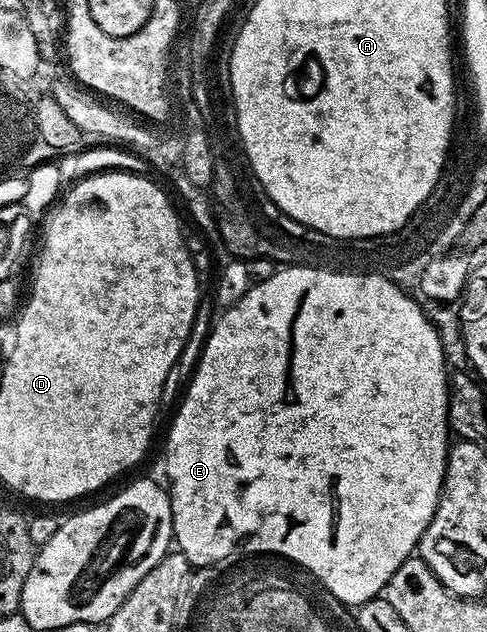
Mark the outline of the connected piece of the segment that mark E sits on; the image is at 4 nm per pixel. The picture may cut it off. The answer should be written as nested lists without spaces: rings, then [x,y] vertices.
[[[284,265],[276,269],[269,280],[261,280],[251,284],[248,290],[235,304],[224,309],[221,316],[215,322],[215,327],[211,330],[211,335],[207,338],[207,343],[203,346],[203,355],[199,358],[199,363],[195,366],[195,375],[191,378],[191,383],[187,386],[187,395],[183,398],[183,403],[179,406],[179,411],[175,414],[175,419],[171,422],[171,431],[167,434],[167,452],[165,459],[168,464],[169,497],[171,499],[171,515],[173,516],[173,542],[178,553],[184,554],[192,564],[192,567],[214,566],[216,562],[226,558],[234,559],[239,555],[277,555],[285,556],[288,563],[304,566],[333,597],[339,602],[344,602],[350,608],[358,608],[362,602],[367,602],[370,598],[378,598],[382,595],[385,584],[397,568],[409,557],[416,553],[421,536],[425,528],[433,520],[433,512],[439,503],[439,493],[443,487],[443,477],[447,467],[447,452],[449,449],[449,427],[447,419],[447,406],[450,404],[450,393],[448,389],[449,367],[443,349],[439,333],[435,331],[435,323],[427,314],[414,302],[412,295],[395,282],[380,274],[344,272],[338,274],[335,270],[325,270],[318,266],[304,265]]]

